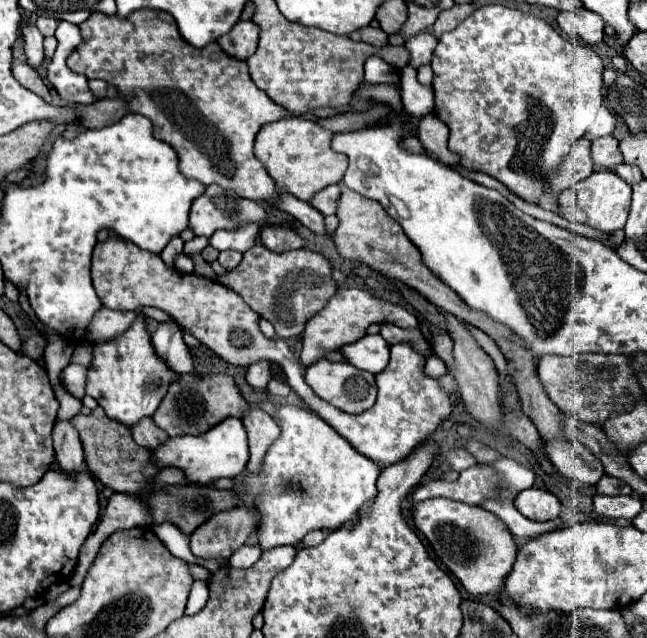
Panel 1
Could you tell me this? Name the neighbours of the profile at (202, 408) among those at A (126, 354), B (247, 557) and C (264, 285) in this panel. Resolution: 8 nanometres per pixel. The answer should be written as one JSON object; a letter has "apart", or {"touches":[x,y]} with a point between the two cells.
{"A":{"touches":[164,395]},"B":"apart","C":"apart"}

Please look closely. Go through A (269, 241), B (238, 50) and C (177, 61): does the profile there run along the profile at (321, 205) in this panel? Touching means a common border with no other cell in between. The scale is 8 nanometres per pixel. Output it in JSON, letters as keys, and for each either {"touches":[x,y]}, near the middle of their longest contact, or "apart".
{"A":"apart","B":"apart","C":{"touches":[315,209]}}

